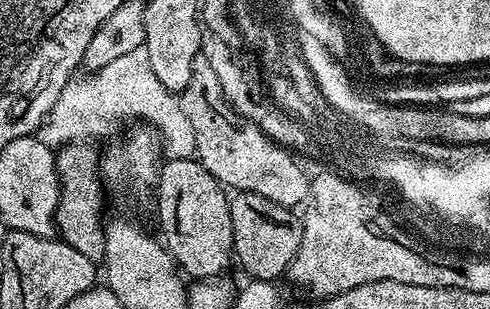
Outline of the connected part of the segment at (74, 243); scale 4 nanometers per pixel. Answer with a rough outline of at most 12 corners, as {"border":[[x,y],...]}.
{"border":[[89,143],[56,150],[56,232],[105,260],[103,161]]}

